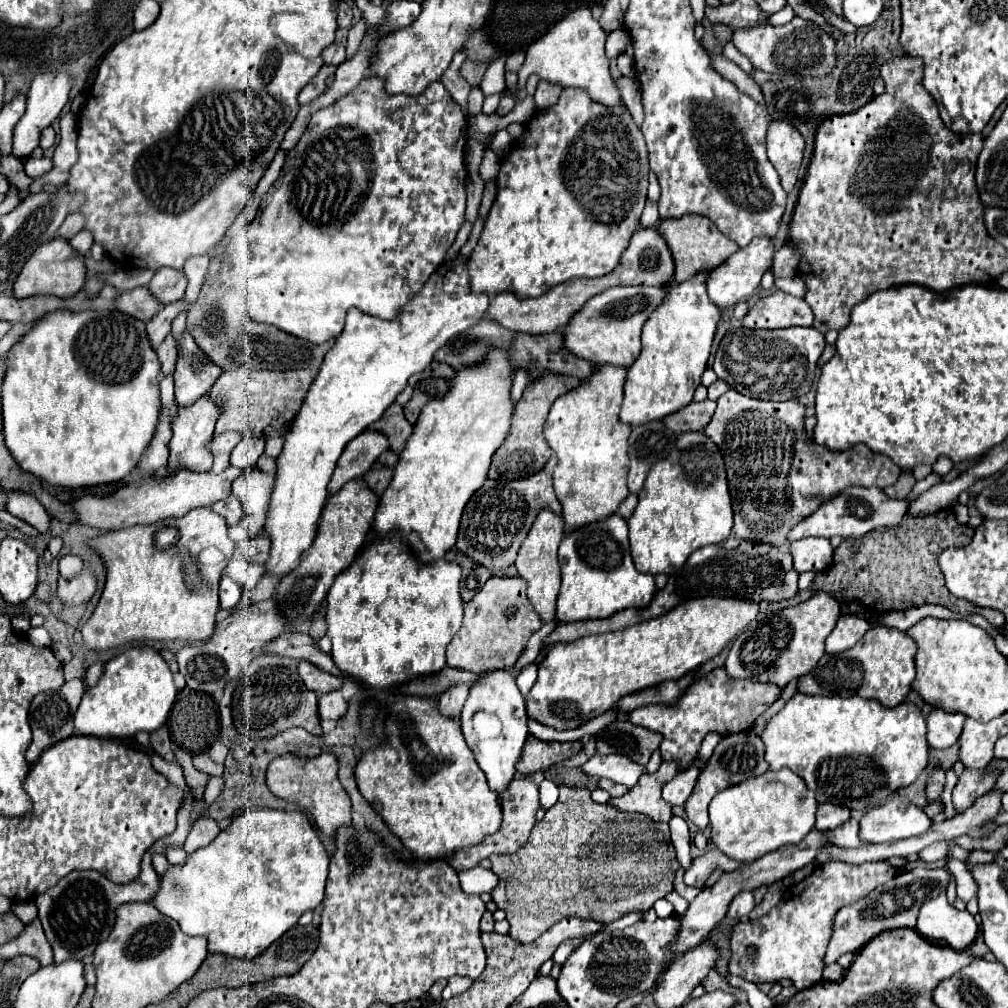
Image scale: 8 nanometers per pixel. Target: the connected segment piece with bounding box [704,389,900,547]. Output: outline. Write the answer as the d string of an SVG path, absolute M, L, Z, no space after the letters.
M728 389L716 403L718 407L710 423L706 425L704 433L720 447L724 463L726 463L730 495L732 495L732 505L734 505L732 531L736 537L784 547L788 543L790 527L794 527L806 515L814 513L816 507L824 499L830 499L832 495L840 493L842 489L850 485L884 489L888 485L894 485L900 477L900 467L892 463L892 459L870 451L866 445L856 445L848 451L830 451L826 447L816 445L812 439L808 439L804 431L806 407L794 399L784 401L784 403L760 401L760 399L740 395L734 389Z

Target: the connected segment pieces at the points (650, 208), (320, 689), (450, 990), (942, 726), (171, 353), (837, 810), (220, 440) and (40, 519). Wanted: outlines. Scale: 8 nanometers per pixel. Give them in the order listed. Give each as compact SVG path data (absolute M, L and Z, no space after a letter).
M648 201L644 207L644 213L642 213L642 219L640 219L640 227L654 227L658 221L660 221L658 207L652 201Z
M300 661L298 673L300 673L304 685L310 691L314 691L318 697L324 695L324 693L330 693L330 691L338 691L342 687L342 677L330 675L330 673L318 669L316 665L308 663L308 661Z
M454 975L454 977L448 979L446 989L442 991L442 999L450 999L450 997L458 995L460 991L466 991L470 985L472 985L470 977L458 977L458 975Z
M932 709L930 715L926 717L928 723L928 745L934 749L946 749L952 747L964 727L964 719L966 715L960 713L948 713L948 711L940 711L940 709Z
M168 335L164 339L164 343L156 349L158 357L160 357L160 367L162 367L162 375L170 375L174 371L174 363L176 363L176 357L178 357L178 349L176 349L176 343L174 343L174 337Z
M820 803L818 811L816 811L816 829L820 829L820 831L834 829L834 827L846 823L848 819L850 819L848 807L840 807L840 805L832 805L832 803Z
M233 431L218 435L214 434L207 444L207 449L213 455L212 469L210 469L212 473L220 473L222 469L226 469L229 466L230 453L240 440L241 436Z
M8 493L6 509L18 519L30 523L40 533L50 531L50 515L32 493Z

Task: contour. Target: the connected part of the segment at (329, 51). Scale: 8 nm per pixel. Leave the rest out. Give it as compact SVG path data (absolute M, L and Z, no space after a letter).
M334 41L332 45L328 45L328 47L322 51L322 57L324 57L324 63L326 63L326 65L334 65L334 67L338 67L340 63L344 63L344 57L346 57L344 45Z

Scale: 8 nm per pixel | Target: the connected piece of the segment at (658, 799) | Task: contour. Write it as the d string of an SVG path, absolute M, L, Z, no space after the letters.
M664 761L656 773L652 773L652 775L644 773L626 795L622 795L618 799L610 799L608 805L616 807L620 811L644 813L654 821L668 823L672 817L672 807L662 799L660 791L664 787L664 783L668 783L676 773L678 773L676 763Z

